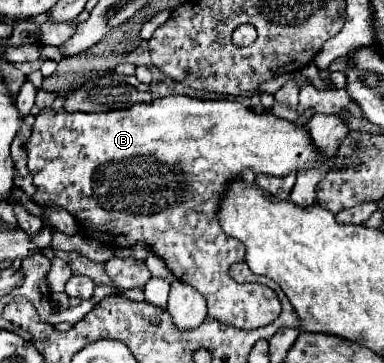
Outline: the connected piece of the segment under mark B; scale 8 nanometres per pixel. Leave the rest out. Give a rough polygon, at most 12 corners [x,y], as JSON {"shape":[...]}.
{"shape":[[236,100],[42,110],[36,204],[146,242],[208,316],[260,328],[226,188],[332,164],[306,126]]}

